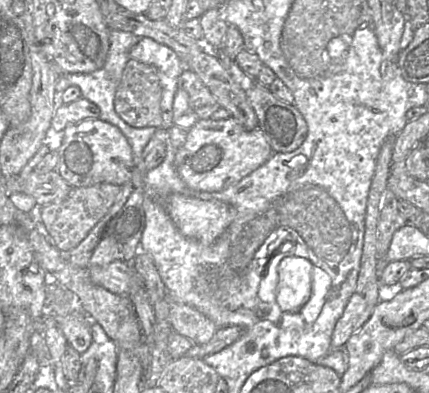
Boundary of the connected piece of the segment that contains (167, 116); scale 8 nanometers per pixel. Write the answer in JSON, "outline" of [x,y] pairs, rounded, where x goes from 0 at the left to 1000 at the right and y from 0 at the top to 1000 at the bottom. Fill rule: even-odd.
{"outline":[[[329,94],[301,135],[301,148],[359,168],[378,224],[378,328],[403,321],[403,257],[415,201],[431,168],[406,127],[343,94]]]}

